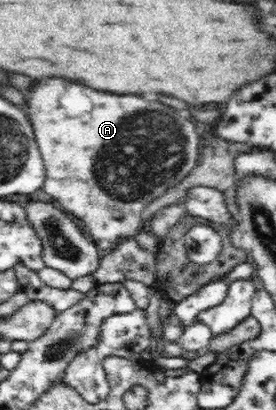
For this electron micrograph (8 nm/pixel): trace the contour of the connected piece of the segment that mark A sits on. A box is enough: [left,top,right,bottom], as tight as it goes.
[26,78,200,253]

